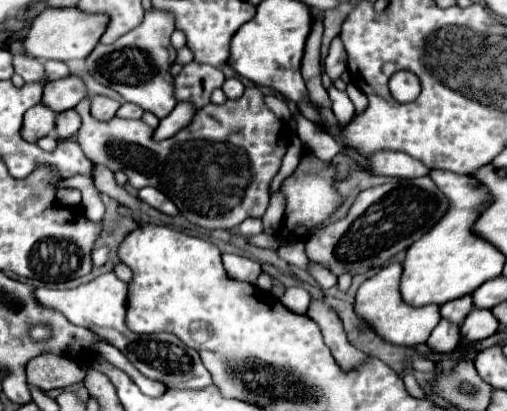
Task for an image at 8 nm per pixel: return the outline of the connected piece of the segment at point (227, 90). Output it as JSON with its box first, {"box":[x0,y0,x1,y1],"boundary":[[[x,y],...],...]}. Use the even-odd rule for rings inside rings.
{"box":[222,77,244,99],"boundary":[[[232,77],[232,79],[226,79],[226,81],[224,81],[222,91],[224,91],[224,95],[226,95],[228,99],[238,99],[238,97],[242,97],[242,93],[244,93],[244,85],[242,85],[242,81],[240,81],[238,77]]]}

